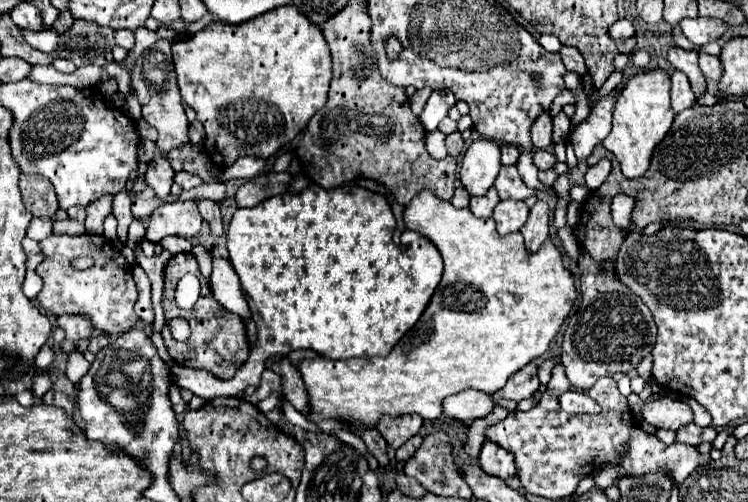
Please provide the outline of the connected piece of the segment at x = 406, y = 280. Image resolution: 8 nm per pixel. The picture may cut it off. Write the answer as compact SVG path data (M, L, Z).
M310 183L300 193L288 191L256 207L236 209L228 227L228 253L254 315L258 341L252 345L248 361L228 381L180 365L170 369L172 381L208 401L238 395L248 385L258 387L265 361L296 349L314 349L328 359L388 355L396 341L420 319L442 277L442 257L436 245L426 237L414 237L410 245L396 245L392 241L394 225L390 203L382 195L356 185L328 191Z

